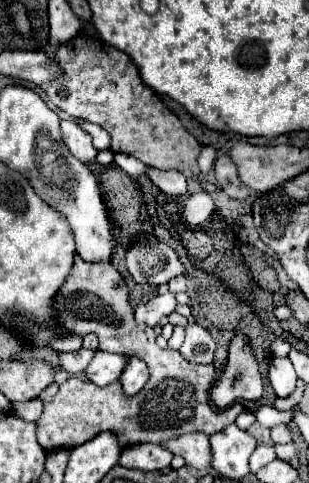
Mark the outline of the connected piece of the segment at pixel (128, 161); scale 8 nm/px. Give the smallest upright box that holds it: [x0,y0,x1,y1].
[115,154,145,178]

